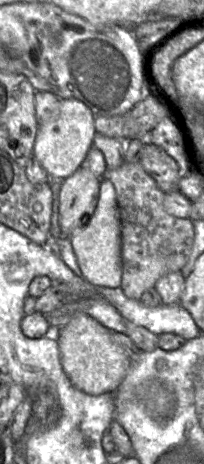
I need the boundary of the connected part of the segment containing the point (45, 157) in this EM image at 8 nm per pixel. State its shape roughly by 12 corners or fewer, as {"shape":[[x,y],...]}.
{"shape":[[60,100],[33,155],[54,180],[81,167],[96,133],[83,102]]}

